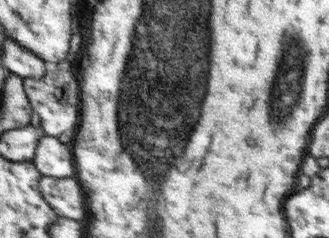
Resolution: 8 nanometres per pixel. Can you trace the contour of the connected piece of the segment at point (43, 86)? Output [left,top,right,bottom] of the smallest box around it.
[25,63,80,137]

